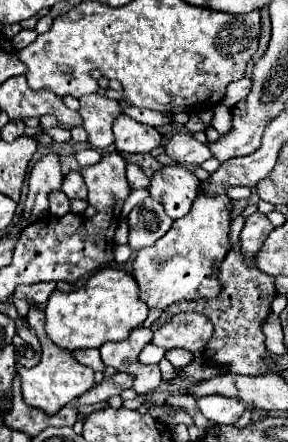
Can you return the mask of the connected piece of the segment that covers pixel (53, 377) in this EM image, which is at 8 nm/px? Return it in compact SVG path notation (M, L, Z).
M28 299L30 311L26 315L30 327L36 331L40 345L42 345L42 357L40 363L32 369L26 367L18 367L18 373L22 377L22 395L24 395L24 403L36 409L42 409L48 415L54 415L56 411L60 411L64 405L72 403L74 399L78 399L80 395L84 395L86 391L90 391L94 387L94 371L72 361L70 351L56 347L56 343L52 339L48 339L46 331L44 331L44 311Z

